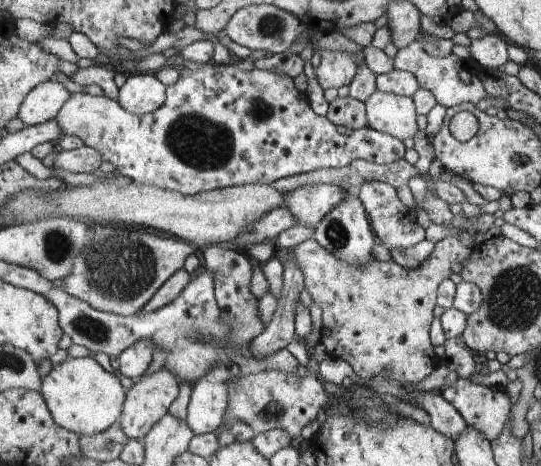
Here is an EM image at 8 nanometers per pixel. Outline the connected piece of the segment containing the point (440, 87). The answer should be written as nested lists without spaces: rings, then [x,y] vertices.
[[[420,39],[414,41],[408,47],[398,49],[395,55],[395,69],[410,71],[416,75],[416,79],[420,82],[422,88],[430,90],[440,104],[446,108],[456,107],[462,103],[480,103],[482,99],[492,99],[492,103],[496,109],[506,109],[509,106],[506,99],[502,97],[491,97],[486,91],[486,86],[479,77],[479,65],[472,58],[462,59],[458,55],[450,53],[444,57],[432,57],[424,49],[420,43]]]

